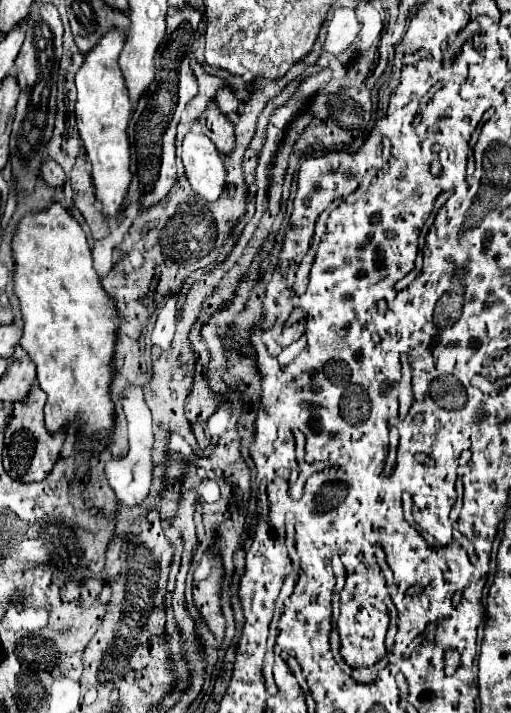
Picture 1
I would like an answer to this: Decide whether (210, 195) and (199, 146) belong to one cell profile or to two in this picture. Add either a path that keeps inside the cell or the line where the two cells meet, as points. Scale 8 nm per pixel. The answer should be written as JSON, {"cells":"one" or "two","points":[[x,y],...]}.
{"cells":"one","points":[[201,171]]}

